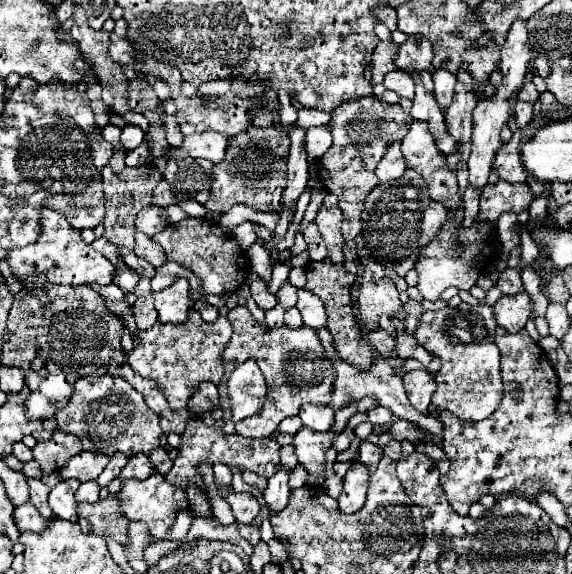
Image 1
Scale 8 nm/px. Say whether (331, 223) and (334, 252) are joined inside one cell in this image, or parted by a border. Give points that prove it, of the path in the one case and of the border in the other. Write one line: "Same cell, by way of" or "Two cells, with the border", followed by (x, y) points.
Same cell, by way of (331, 238)

